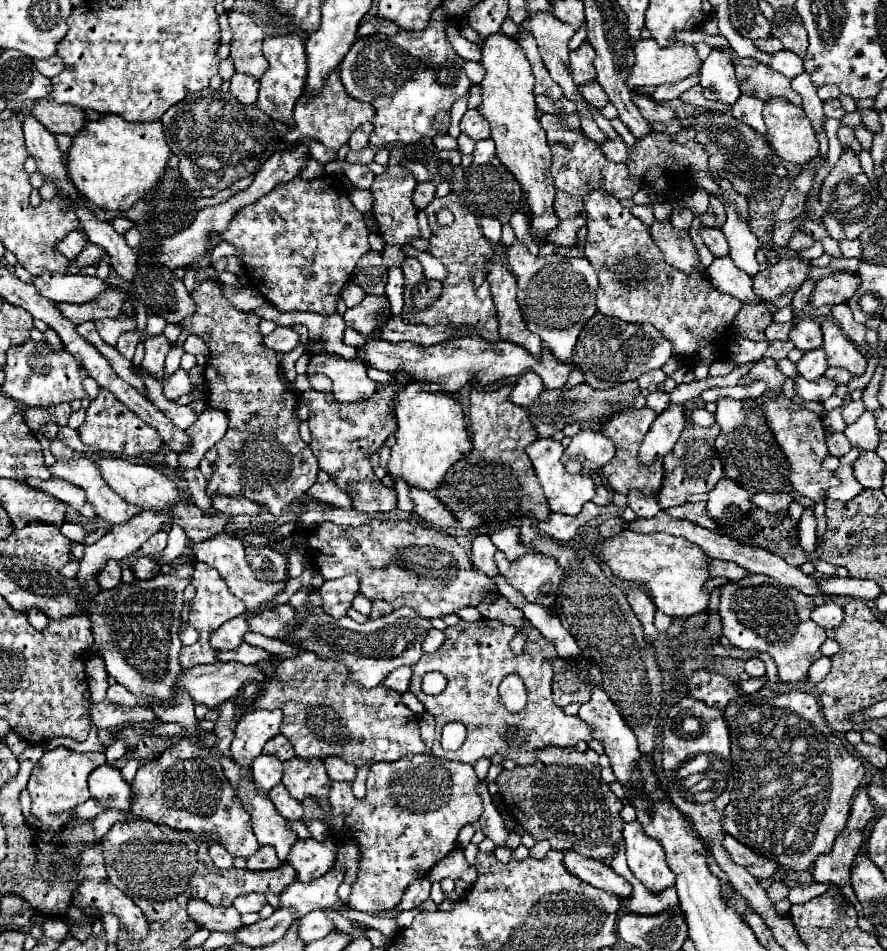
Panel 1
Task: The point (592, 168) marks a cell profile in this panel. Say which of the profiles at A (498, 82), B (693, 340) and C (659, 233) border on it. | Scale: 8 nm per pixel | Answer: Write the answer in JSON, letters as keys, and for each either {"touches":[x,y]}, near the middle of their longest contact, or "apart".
{"A":{"touches":[551,175]},"B":{"touches":[594,190]},"C":"apart"}

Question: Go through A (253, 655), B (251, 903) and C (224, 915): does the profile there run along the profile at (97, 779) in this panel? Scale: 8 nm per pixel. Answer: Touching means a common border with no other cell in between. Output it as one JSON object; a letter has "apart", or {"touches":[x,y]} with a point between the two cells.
{"A":"apart","B":"apart","C":"apart"}

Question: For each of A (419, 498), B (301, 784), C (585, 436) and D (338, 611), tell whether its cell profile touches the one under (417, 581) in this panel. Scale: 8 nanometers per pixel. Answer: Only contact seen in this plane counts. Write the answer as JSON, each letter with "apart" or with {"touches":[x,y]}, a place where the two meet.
{"A":{"touches":[439,529]},"B":"apart","C":"apart","D":{"touches":[348,574]}}

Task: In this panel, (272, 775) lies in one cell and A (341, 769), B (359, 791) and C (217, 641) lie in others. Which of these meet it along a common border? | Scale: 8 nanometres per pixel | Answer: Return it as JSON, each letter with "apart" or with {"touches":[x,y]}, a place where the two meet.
{"A":"apart","B":"apart","C":"apart"}

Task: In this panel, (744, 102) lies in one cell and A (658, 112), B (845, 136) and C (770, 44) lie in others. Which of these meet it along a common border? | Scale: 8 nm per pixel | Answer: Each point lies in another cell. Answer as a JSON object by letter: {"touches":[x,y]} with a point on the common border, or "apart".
{"A":"apart","B":"apart","C":"apart"}

